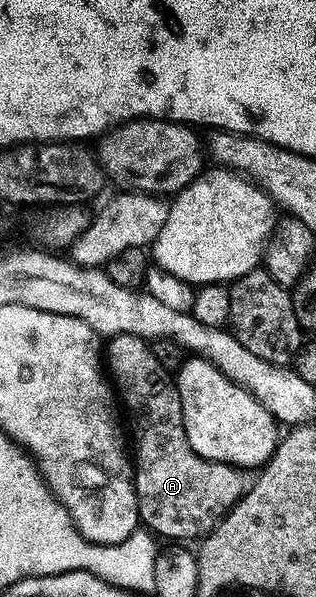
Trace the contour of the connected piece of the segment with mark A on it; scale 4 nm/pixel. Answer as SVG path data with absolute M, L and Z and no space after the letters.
M138 336L111 338L106 347L106 365L113 379L117 396L121 404L122 401L126 404L126 413L130 416L131 427L134 428L132 465L141 524L159 538L167 537L170 543L190 543L186 541L196 540L197 542L199 539L205 539L246 496L247 474L232 465L218 465L214 461L196 455L192 443L188 443L184 407L180 403L177 380L161 366L149 342Z

